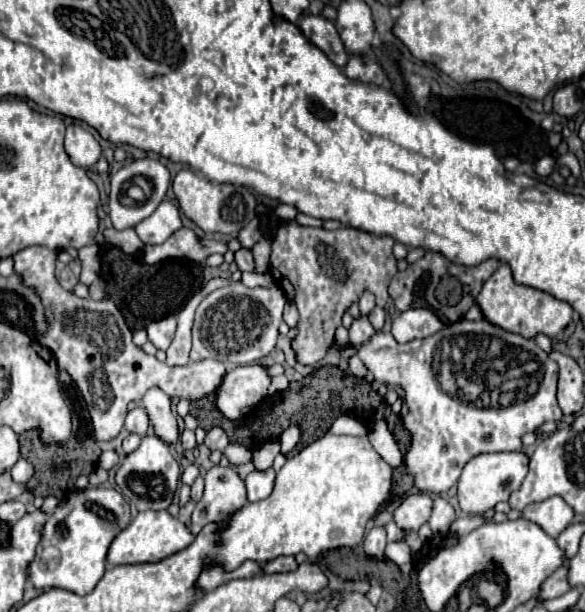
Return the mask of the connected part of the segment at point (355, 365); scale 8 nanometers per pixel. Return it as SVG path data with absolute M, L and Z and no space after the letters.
M357 355L351 357L348 361L349 369L352 375L361 379L368 375L368 369L362 363Z

